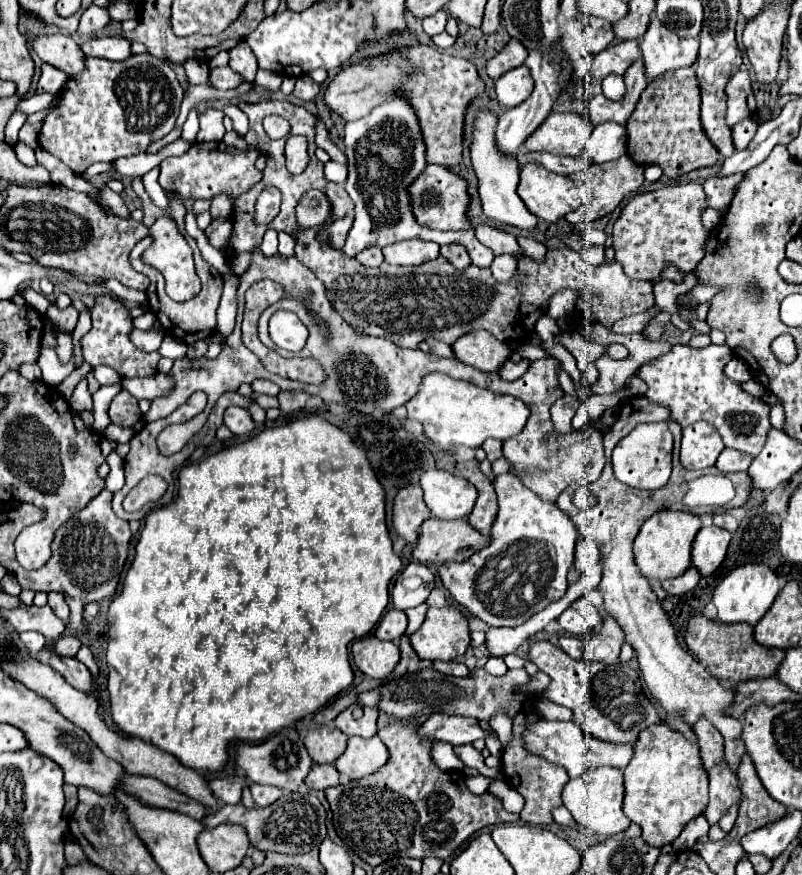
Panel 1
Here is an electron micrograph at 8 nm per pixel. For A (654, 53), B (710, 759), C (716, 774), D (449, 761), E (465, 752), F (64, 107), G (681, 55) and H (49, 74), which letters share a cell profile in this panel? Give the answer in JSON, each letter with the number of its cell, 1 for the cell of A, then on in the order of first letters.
{"A":1,"B":2,"C":3,"D":4,"E":5,"F":6,"G":1,"H":7}

